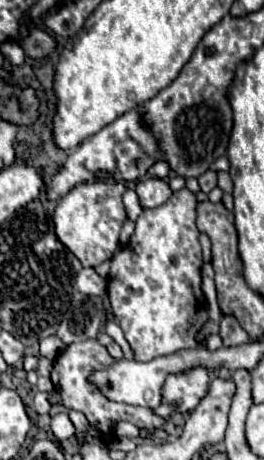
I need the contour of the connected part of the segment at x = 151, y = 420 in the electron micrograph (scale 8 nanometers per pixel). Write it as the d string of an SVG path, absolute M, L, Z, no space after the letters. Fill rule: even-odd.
M86 339L86 341L80 341L80 343L72 343L68 345L60 357L54 361L54 369L52 369L52 383L56 387L56 391L60 393L64 405L68 409L76 409L76 411L82 411L86 415L86 419L90 421L92 427L96 427L102 437L104 437L104 443L110 443L112 441L112 429L118 421L130 421L132 425L138 425L146 431L154 431L158 429L164 419L154 415L150 409L146 407L132 407L132 405L124 405L124 403L112 403L108 399L104 399L100 395L100 391L96 389L96 385L92 385L88 381L88 375L94 371L94 369L102 369L102 367L108 367L112 365L114 359L108 355L106 347L102 347L96 339Z

